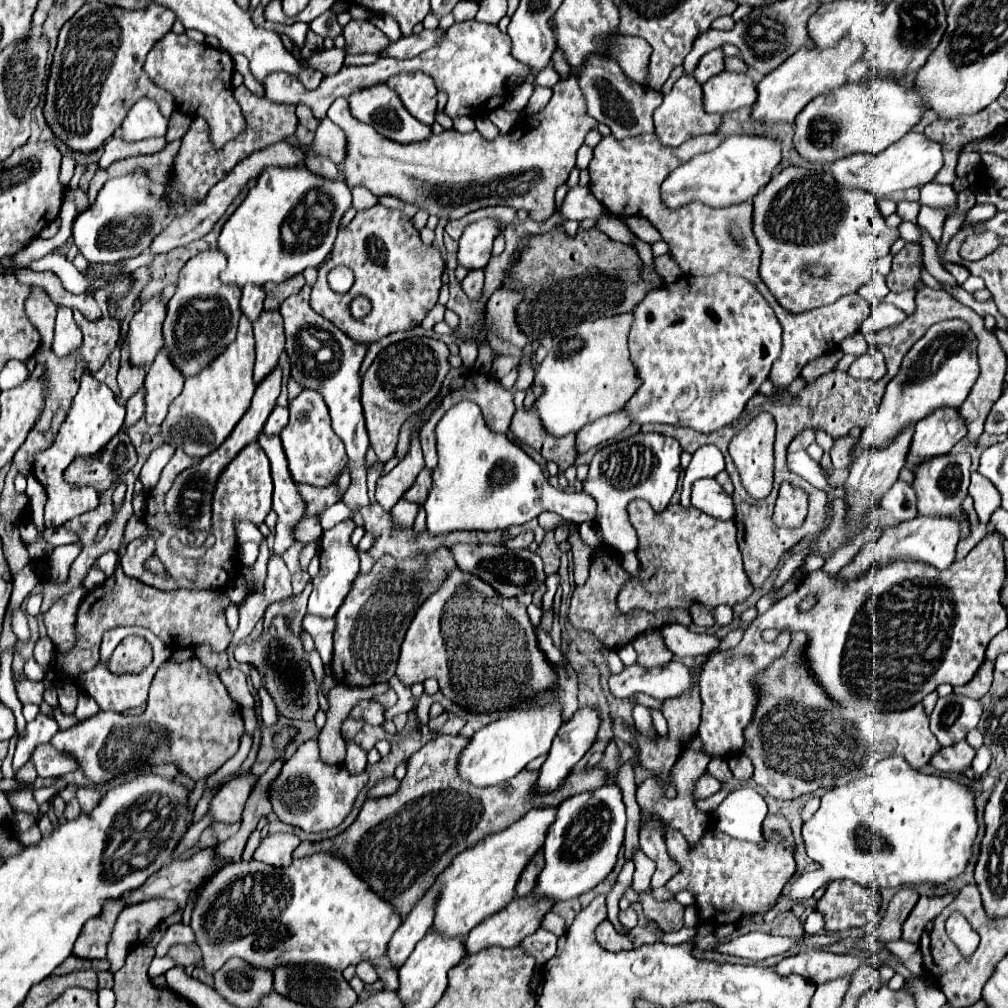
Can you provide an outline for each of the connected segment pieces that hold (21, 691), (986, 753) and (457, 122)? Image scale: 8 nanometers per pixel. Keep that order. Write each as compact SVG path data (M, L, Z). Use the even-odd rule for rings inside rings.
M21 677L15 683L15 687L17 687L17 695L19 695L21 703L37 703L37 705L43 703L43 691L45 691L43 683L31 683L29 679Z
M983 745L979 751L975 751L975 759L973 759L973 771L975 773L985 773L991 765L991 751Z
M462 116L453 120L453 128L461 133L472 132L476 129L473 117Z

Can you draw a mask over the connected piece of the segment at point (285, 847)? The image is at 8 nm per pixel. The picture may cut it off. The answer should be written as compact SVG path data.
M275 833L261 841L259 849L255 851L255 859L267 863L271 867L287 867L291 865L291 855L301 841L293 833Z

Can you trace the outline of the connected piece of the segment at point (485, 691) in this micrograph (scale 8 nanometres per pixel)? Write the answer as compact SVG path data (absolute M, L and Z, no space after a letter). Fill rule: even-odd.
M455 569L445 577L441 587L417 609L401 645L397 677L407 687L417 681L435 677L445 697L469 711L483 713L513 707L519 701L531 701L535 693L545 691L549 685L553 685L555 669L547 665L543 653L537 649L535 627L529 623L525 607L521 607L517 599L501 597L477 575Z

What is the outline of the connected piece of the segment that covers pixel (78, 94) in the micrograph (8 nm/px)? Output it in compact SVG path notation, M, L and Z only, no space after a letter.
M91 1L63 25L45 101L45 119L63 143L79 153L95 151L115 133L141 97L157 101L163 117L171 117L177 109L175 99L147 77L143 63L151 47L171 31L175 19L171 9L157 3L127 11L117 5Z

